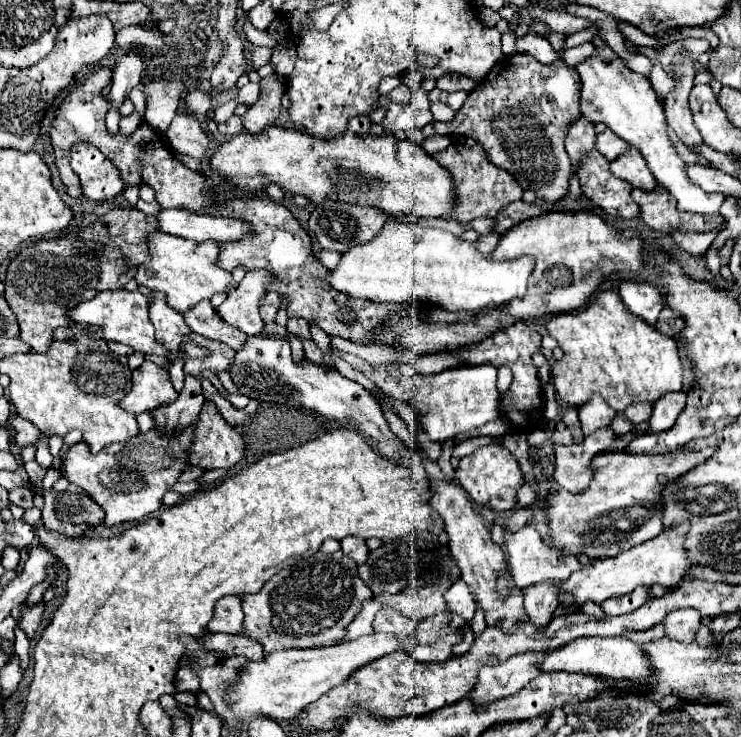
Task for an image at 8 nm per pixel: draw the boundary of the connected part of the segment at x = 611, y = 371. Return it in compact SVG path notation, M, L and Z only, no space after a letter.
M615 291L599 293L587 309L553 315L547 323L547 331L559 341L559 347L565 351L563 359L555 361L553 365L553 385L559 397L573 407L581 407L591 401L593 395L601 395L609 403L609 407L621 413L629 405L655 403L665 393L679 391L683 387L683 365L677 353L675 339L661 335L659 331L655 331L655 327L643 323L643 319L633 317Z

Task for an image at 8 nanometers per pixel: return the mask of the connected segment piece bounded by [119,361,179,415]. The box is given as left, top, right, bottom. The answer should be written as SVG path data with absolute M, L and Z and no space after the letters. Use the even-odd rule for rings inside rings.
M143 361L143 365L133 371L133 389L119 405L137 415L147 409L157 409L163 403L171 403L177 395L179 391L173 387L169 371L153 361Z

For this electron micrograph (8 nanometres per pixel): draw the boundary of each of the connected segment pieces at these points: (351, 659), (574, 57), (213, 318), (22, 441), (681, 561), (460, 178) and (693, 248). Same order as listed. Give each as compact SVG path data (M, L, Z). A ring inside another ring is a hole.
M373 633L363 635L353 641L319 647L319 649L287 649L287 651L273 651L261 661L251 661L247 667L241 669L241 677L237 685L227 691L227 701L233 713L249 721L253 717L267 715L277 721L293 719L299 715L309 703L317 701L319 695L325 695L329 689L345 683L357 669L365 667L367 663L381 659L393 651L401 649L401 639L389 633Z
M583 43L579 47L573 47L573 49L563 49L561 51L561 59L569 65L569 67L577 67L579 63L583 63L589 55L595 53L595 47L591 43Z
M203 301L203 303L199 303L199 307L193 307L191 311L187 311L185 319L195 333L199 333L207 339L213 339L213 341L221 341L237 351L243 349L243 345L249 341L247 333L225 323L217 315L217 309L211 305L211 301Z
M11 415L11 427L15 431L15 443L21 445L21 447L29 447L29 445L35 445L41 437L41 431L39 427L35 427L31 421L19 417L19 415Z
M681 523L681 525L665 529L657 537L653 537L629 551L623 551L615 557L591 559L589 565L575 571L561 585L561 593L571 591L575 601L581 605L587 599L601 603L603 599L631 593L635 587L649 587L653 583L659 583L663 587L675 587L683 579L683 575L693 567L693 563L687 559L687 549L685 549L685 539L687 539L689 529L691 529L691 523Z
M451 143L447 149L433 153L433 157L439 159L439 163L443 163L443 167L447 167L455 179L455 193L459 195L459 207L455 207L455 219L461 223L467 223L475 217L495 217L505 205L519 201L523 197L523 189L517 183L517 179L509 171L491 163L487 151L479 147L479 143L475 145Z
M725 223L716 227L709 233L685 233L683 231L675 230L670 233L676 244L686 252L692 255L701 255L710 247L714 241L717 233L725 228Z

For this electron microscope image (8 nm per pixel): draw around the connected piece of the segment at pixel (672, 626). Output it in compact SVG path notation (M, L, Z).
M693 607L677 609L671 615L667 615L663 625L667 631L665 635L675 635L675 639L683 639L683 643L689 643L691 639L695 639L695 633L701 625L701 615Z

